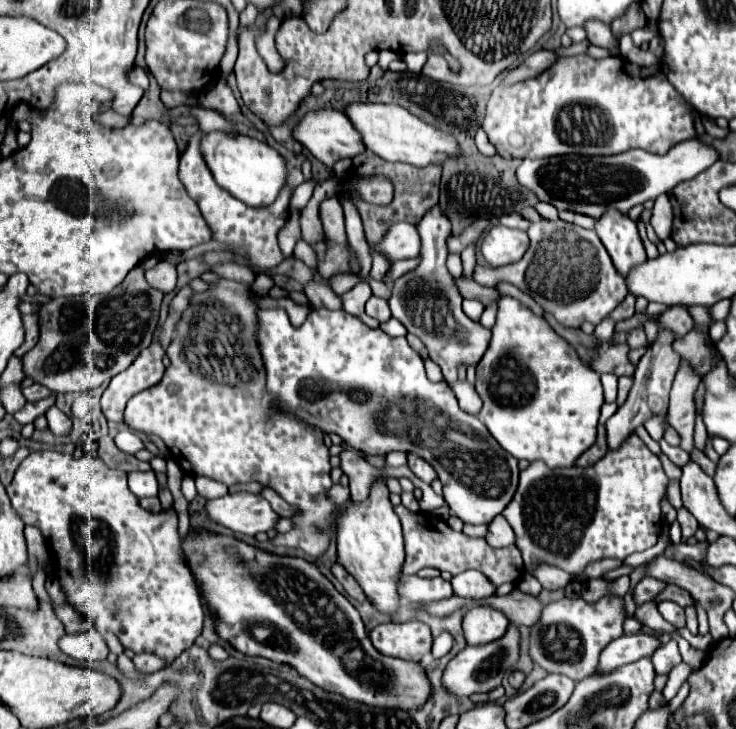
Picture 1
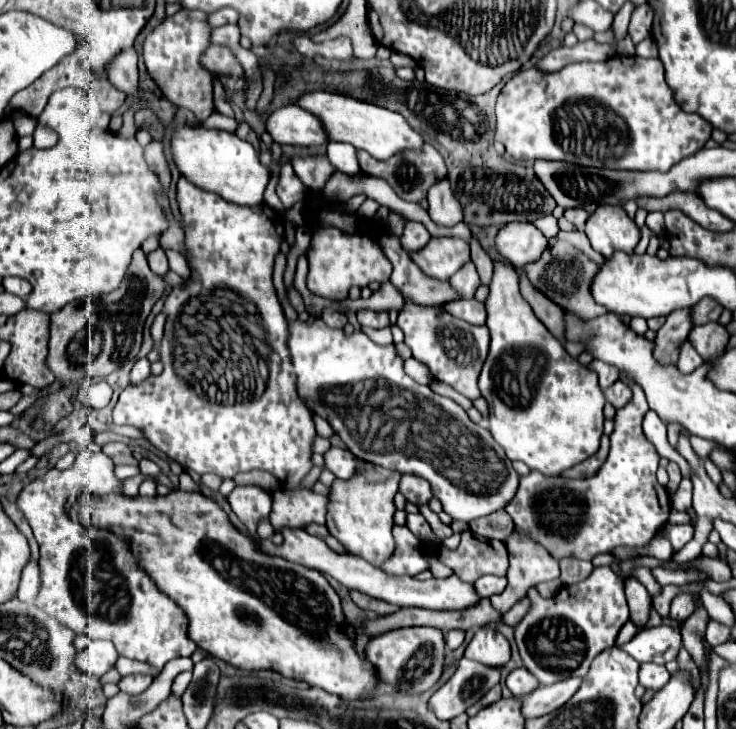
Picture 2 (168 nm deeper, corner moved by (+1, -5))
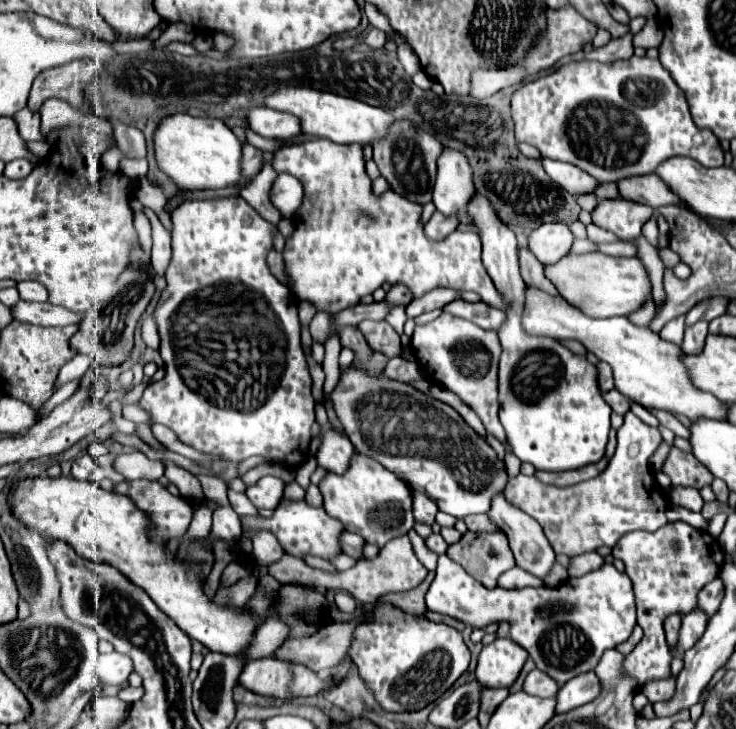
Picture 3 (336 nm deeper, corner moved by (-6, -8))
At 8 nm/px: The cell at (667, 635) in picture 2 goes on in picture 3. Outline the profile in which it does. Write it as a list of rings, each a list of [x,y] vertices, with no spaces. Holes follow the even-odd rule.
[[[695,608],[693,612],[685,614],[683,616],[683,624],[681,624],[681,630],[679,630],[679,638],[677,638],[677,644],[671,648],[671,654],[673,658],[685,654],[689,648],[693,648],[693,644],[697,644],[697,640],[703,636],[705,632],[705,626],[707,626],[707,616]]]

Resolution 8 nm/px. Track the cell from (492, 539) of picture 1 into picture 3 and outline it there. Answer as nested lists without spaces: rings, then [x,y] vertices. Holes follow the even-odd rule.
[[[475,514],[475,516],[467,516],[465,524],[471,532],[503,532],[501,528],[497,528],[493,524],[493,520],[489,520],[487,514]]]

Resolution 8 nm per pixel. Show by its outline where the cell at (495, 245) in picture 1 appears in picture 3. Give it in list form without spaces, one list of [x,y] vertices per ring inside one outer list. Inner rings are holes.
[[[559,222],[541,224],[527,236],[529,250],[543,266],[549,266],[561,260],[569,252],[571,244],[573,244],[571,230]]]

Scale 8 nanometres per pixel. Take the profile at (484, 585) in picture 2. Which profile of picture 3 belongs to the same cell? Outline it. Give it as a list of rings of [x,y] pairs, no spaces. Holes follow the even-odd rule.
[[[515,566],[515,568],[511,568],[511,570],[507,570],[507,572],[503,572],[499,576],[497,586],[513,590],[513,588],[527,588],[527,586],[533,586],[533,588],[535,586],[543,586],[543,582],[539,578],[531,576],[529,572],[525,572],[525,570],[521,570],[521,568]]]

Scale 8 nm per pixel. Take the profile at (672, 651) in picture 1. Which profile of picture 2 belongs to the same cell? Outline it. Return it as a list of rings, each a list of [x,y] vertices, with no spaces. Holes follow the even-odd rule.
[[[654,663],[640,665],[640,685],[644,689],[660,691],[668,679],[670,679],[670,673],[666,671],[664,665],[654,665]]]

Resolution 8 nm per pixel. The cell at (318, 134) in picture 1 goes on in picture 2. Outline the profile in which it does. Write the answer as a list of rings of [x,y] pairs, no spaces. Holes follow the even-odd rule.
[[[286,105],[272,111],[266,119],[266,131],[276,143],[312,147],[328,143],[322,123],[298,105]]]

